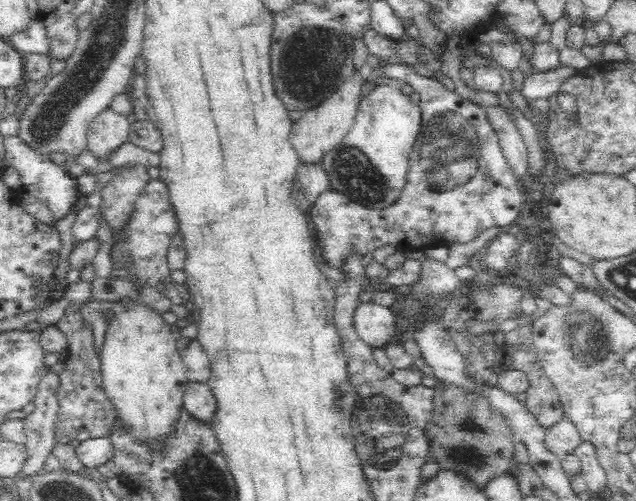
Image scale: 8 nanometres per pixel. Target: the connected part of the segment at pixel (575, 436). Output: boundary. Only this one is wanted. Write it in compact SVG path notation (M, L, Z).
M565 416L562 422L558 422L545 432L544 445L555 457L560 459L572 454L582 442L578 430Z

